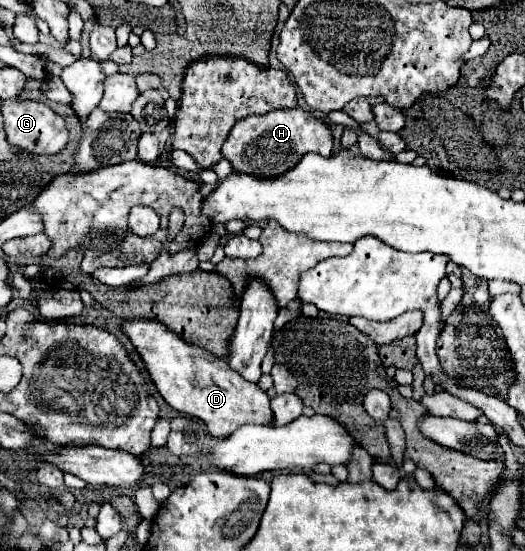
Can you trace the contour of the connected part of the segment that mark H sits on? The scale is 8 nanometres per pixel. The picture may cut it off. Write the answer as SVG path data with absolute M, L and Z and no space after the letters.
M295 107L291 111L273 111L265 115L239 119L223 145L223 157L231 161L237 173L255 175L259 179L279 177L291 171L299 163L299 159L311 151L323 157L331 157L333 137L329 125L323 119L303 111L301 107Z

